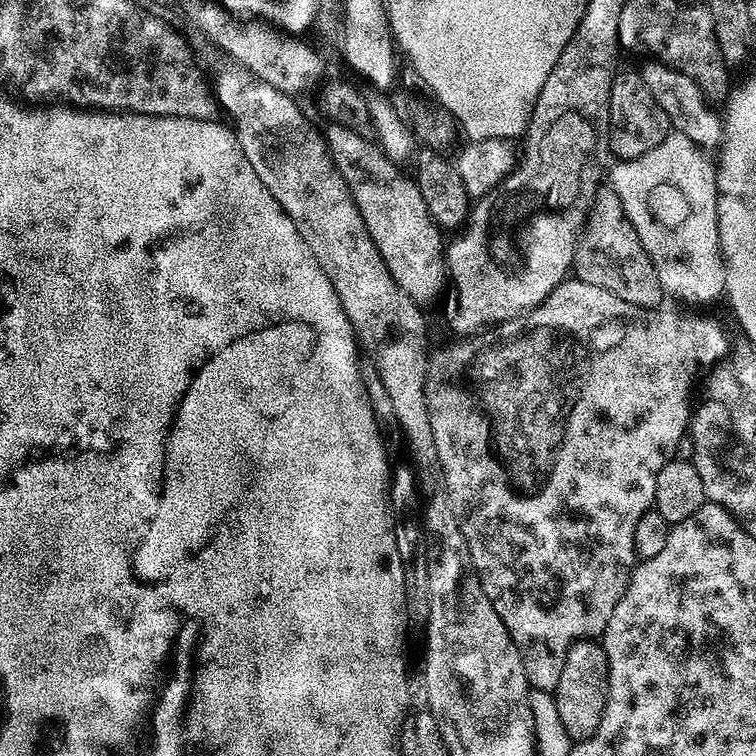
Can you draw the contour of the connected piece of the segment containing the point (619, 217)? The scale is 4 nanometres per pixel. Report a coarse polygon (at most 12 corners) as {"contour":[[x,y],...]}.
{"contour":[[615,194],[596,196],[575,279],[634,306],[666,296]]}

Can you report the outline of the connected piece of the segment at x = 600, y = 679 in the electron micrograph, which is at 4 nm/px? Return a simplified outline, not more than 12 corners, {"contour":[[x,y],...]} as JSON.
{"contour":[[578,640],[554,693],[566,734],[579,742],[608,701],[603,643]]}

